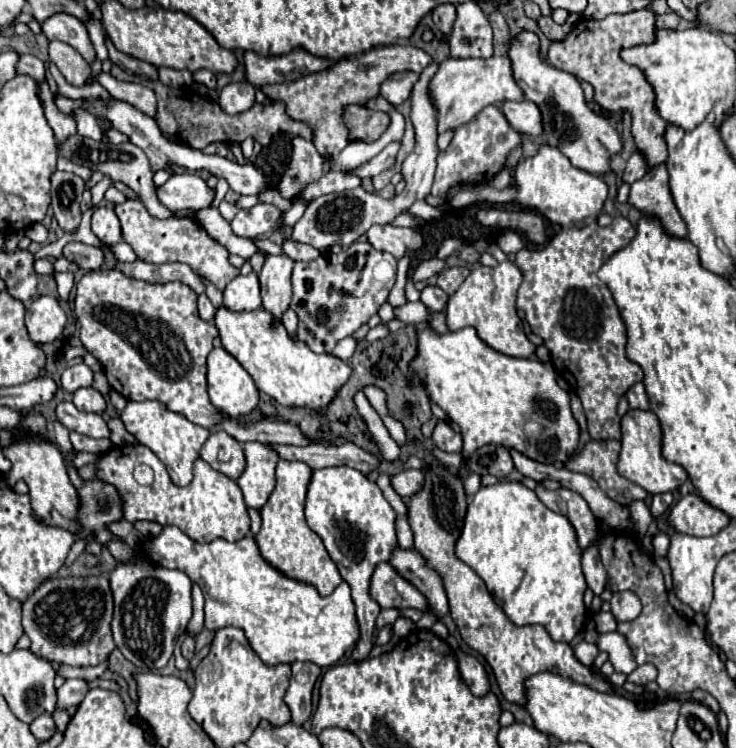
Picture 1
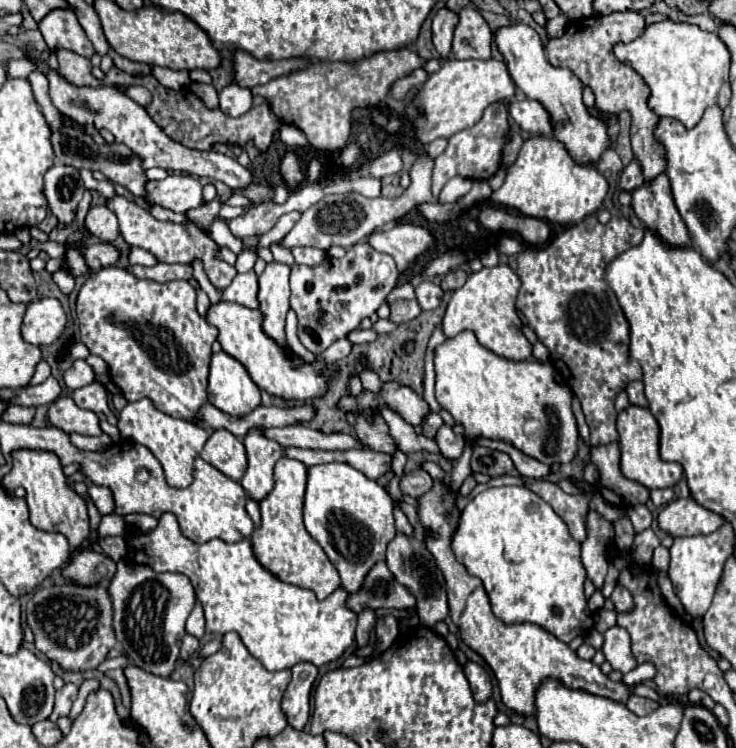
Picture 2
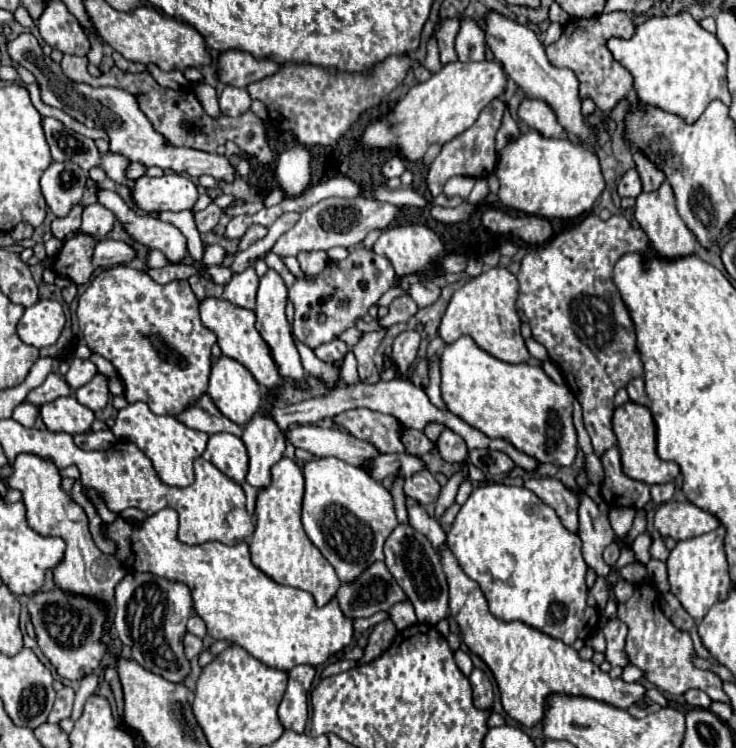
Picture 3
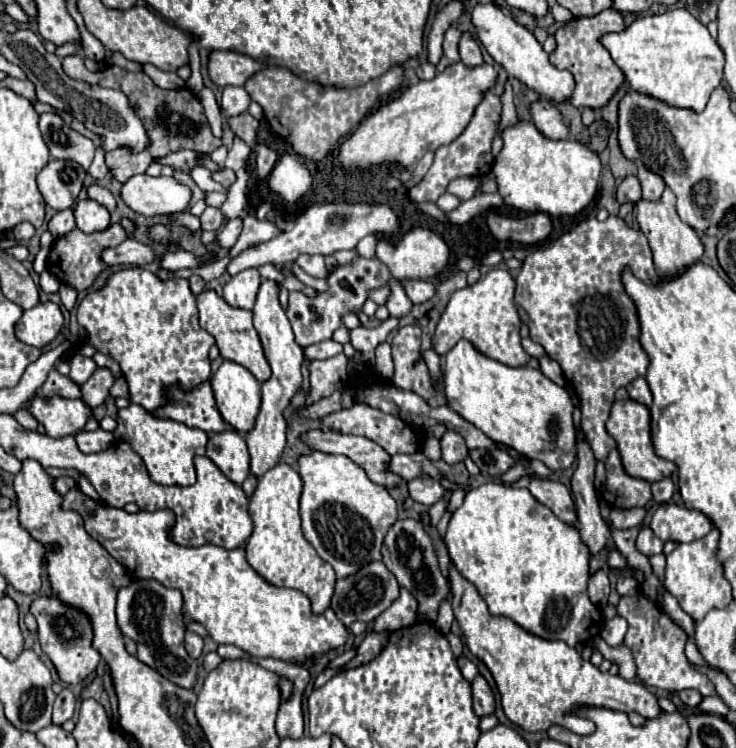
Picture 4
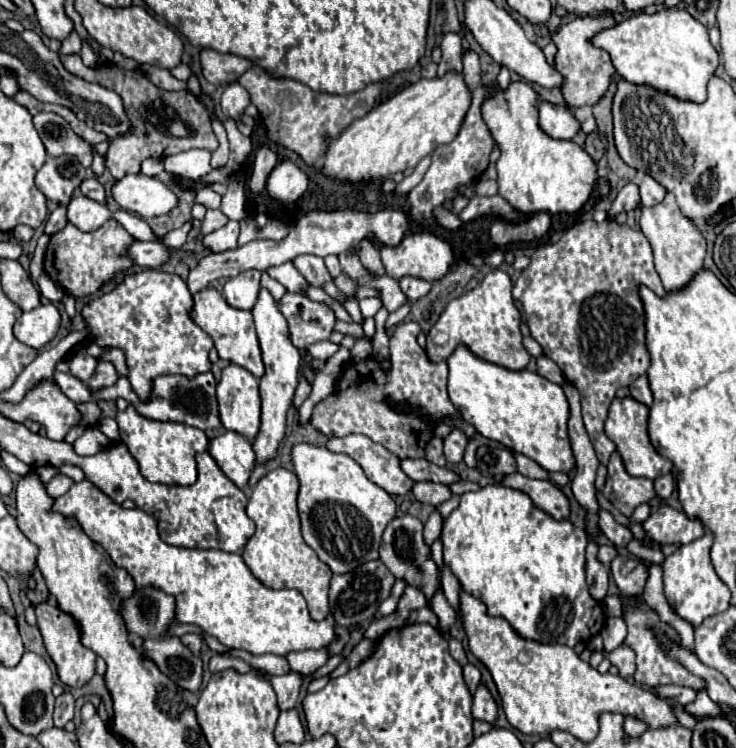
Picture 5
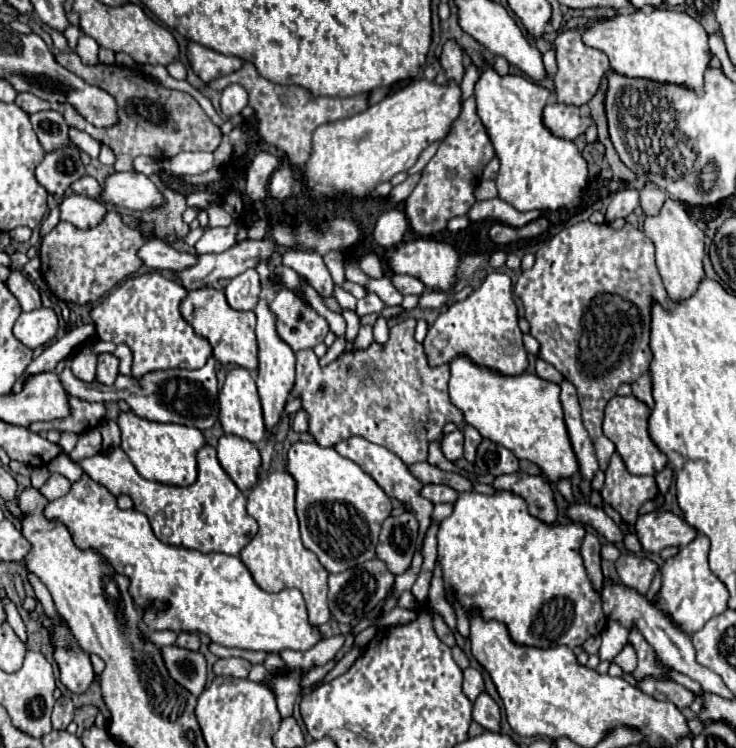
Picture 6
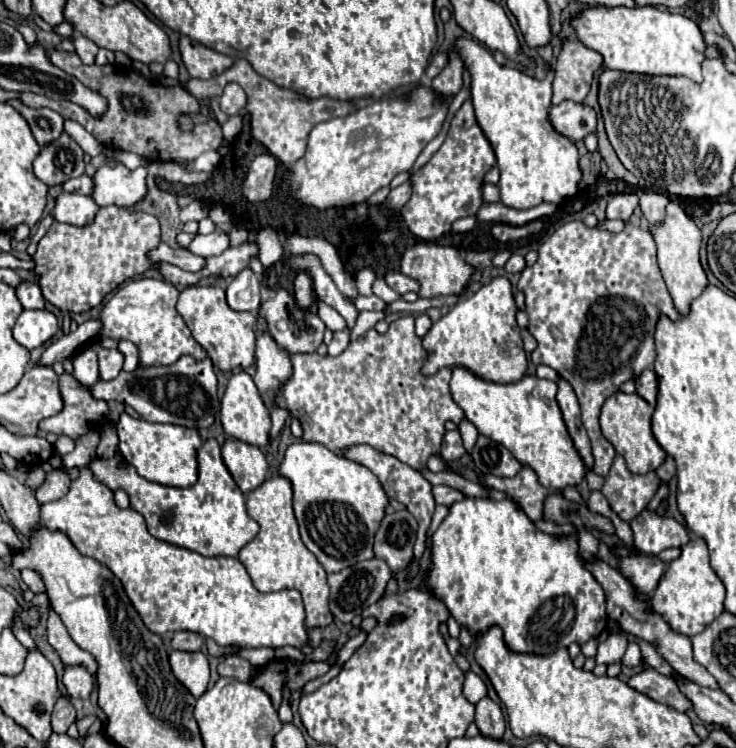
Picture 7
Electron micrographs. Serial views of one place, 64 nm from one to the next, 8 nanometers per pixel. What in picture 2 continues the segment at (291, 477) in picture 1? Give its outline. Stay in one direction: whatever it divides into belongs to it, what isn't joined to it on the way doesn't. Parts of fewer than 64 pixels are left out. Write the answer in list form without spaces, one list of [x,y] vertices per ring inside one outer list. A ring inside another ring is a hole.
[[[284,456],[278,460],[274,468],[276,484],[272,492],[260,502],[262,526],[254,530],[252,546],[258,562],[264,568],[268,568],[272,574],[276,574],[282,582],[310,588],[314,590],[318,600],[324,600],[340,586],[340,576],[334,564],[328,560],[322,546],[304,528],[302,502],[304,502],[306,478],[308,478],[308,468],[300,464],[300,460],[290,460]]]

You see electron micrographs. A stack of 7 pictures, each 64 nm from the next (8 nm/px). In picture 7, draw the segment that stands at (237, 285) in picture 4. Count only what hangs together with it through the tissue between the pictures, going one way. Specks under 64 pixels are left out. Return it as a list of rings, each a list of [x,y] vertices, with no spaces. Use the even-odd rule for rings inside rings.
[[[250,268],[240,272],[228,284],[226,298],[228,298],[228,306],[232,310],[238,310],[238,312],[258,310],[258,306],[260,306],[260,284],[256,280],[256,274]]]

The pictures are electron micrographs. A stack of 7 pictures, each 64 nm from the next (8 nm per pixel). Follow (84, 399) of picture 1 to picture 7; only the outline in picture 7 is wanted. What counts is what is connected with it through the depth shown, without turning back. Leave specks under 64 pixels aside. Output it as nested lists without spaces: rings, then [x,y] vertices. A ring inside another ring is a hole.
[[[98,348],[98,364],[100,364],[100,380],[114,380],[122,370],[124,356],[116,350]]]

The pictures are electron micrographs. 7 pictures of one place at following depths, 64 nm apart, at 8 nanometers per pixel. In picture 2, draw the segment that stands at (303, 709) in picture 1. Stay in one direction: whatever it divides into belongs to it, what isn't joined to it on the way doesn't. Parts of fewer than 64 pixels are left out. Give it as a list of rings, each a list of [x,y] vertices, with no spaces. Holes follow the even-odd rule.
[[[298,662],[292,666],[292,680],[282,698],[282,710],[288,716],[288,724],[302,730],[310,718],[310,690],[318,676],[318,668],[310,662]]]

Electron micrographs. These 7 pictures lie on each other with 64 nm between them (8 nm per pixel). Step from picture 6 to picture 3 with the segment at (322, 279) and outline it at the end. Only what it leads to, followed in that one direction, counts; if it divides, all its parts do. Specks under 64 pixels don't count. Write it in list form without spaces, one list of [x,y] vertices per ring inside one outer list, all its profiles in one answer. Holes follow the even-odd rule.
[[[324,250],[300,252],[296,258],[298,258],[298,262],[300,262],[300,268],[302,268],[304,272],[312,272],[312,274],[324,270],[324,264],[326,264],[326,260],[328,260],[328,256],[326,256]]]

